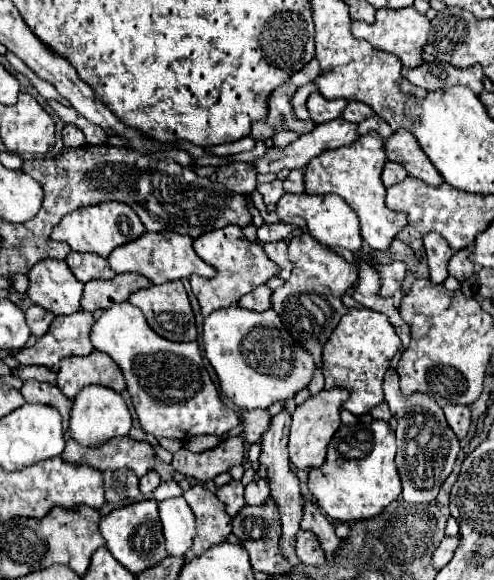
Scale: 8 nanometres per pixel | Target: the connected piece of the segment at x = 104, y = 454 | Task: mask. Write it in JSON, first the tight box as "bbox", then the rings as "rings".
{"bbox":[61,435,155,477],"rings":[[[129,435],[109,439],[101,447],[83,447],[75,439],[67,439],[61,459],[69,463],[89,465],[99,471],[115,471],[125,467],[131,469],[137,477],[143,477],[153,469],[155,451],[147,441],[135,441]]]}

